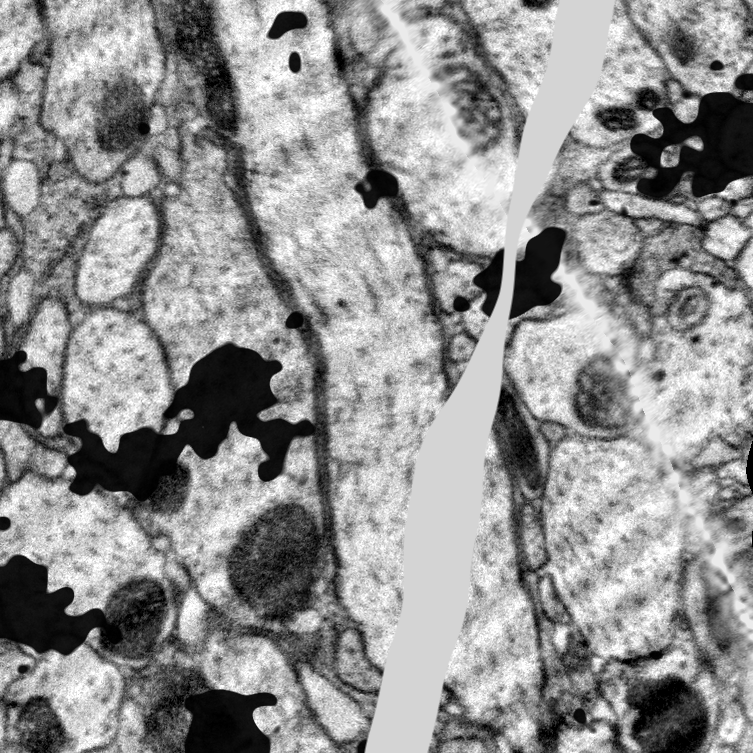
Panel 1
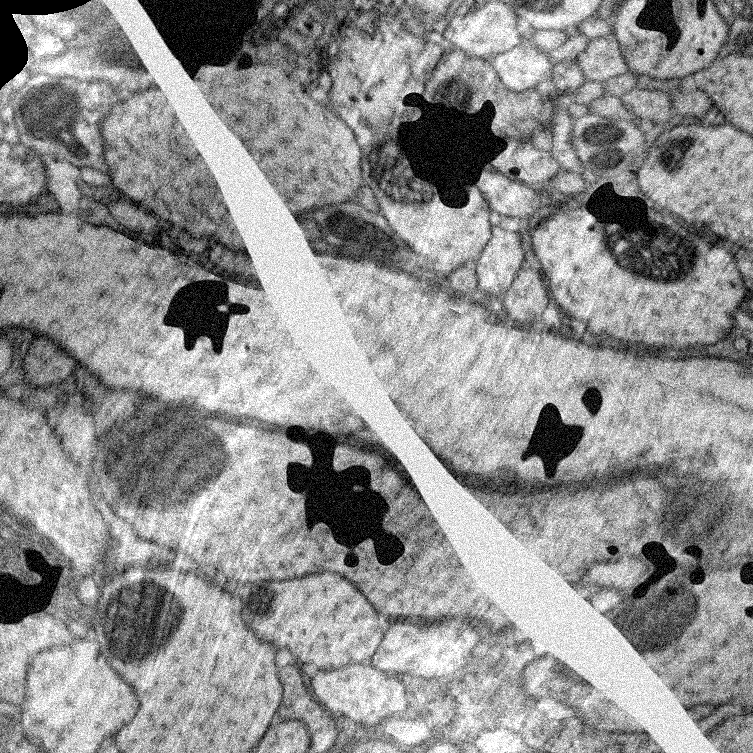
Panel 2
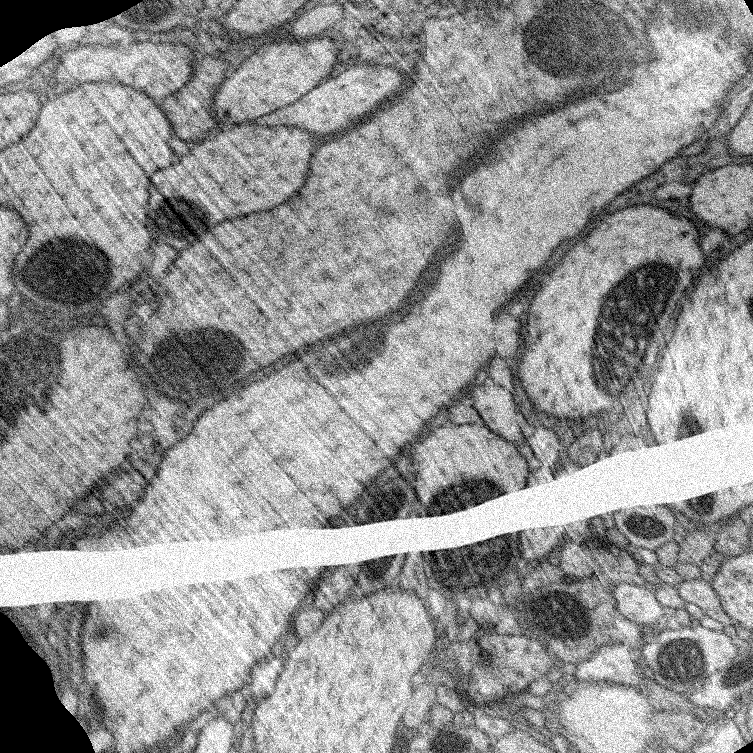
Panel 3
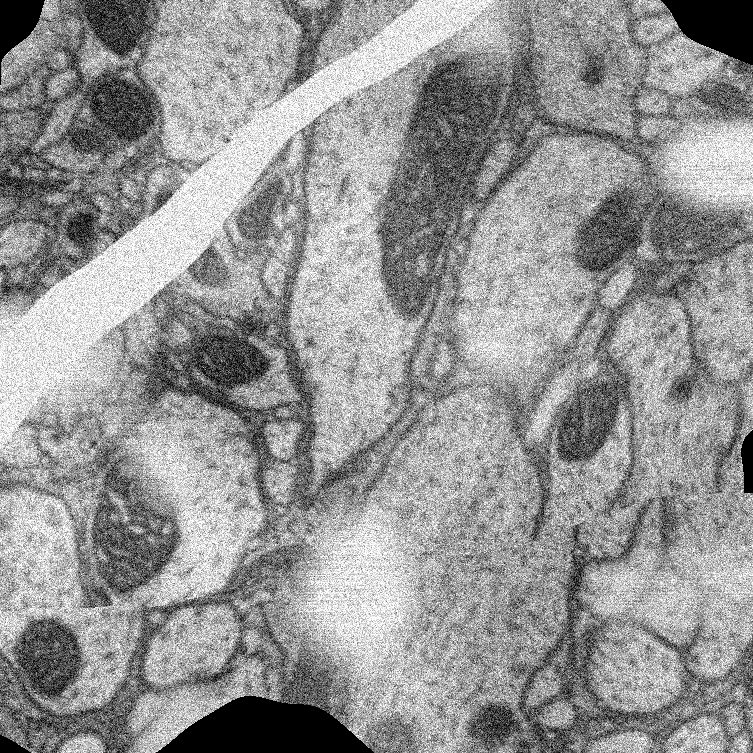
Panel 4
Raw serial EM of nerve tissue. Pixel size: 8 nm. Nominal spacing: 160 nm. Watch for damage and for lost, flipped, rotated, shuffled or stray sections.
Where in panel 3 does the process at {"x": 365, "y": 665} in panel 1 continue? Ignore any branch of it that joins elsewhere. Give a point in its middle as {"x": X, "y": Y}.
{"x": 128, "y": 487}

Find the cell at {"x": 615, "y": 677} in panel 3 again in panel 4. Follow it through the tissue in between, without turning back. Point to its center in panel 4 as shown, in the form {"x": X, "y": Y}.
{"x": 20, "y": 241}

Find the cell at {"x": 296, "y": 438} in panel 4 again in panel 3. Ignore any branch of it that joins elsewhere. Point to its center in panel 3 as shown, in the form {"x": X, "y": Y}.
{"x": 499, "y": 410}

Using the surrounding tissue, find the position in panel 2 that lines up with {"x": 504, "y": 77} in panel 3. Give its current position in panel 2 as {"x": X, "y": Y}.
{"x": 613, "y": 510}

